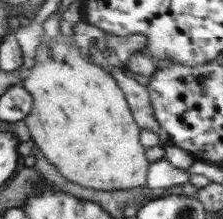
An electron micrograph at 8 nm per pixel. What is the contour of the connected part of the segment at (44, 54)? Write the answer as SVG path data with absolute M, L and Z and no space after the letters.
M74 33L60 35L53 46L49 35L41 37L35 64L22 86L33 96L32 113L26 117L33 141L60 170L80 188L120 191L146 188L151 161L142 142L140 122L128 107L116 79L82 55Z

